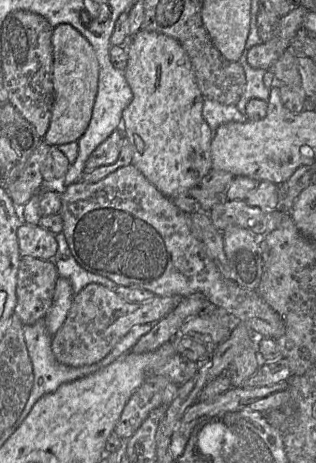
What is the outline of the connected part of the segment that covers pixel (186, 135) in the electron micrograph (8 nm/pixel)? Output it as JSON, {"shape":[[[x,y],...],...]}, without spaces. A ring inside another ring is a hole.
{"shape":[[[140,29],[125,46],[128,59],[124,76],[133,99],[123,110],[120,130],[132,148],[132,165],[164,196],[174,198],[183,191],[198,187],[202,178],[212,170],[212,132],[202,116],[204,97],[191,61],[176,39]]]}

